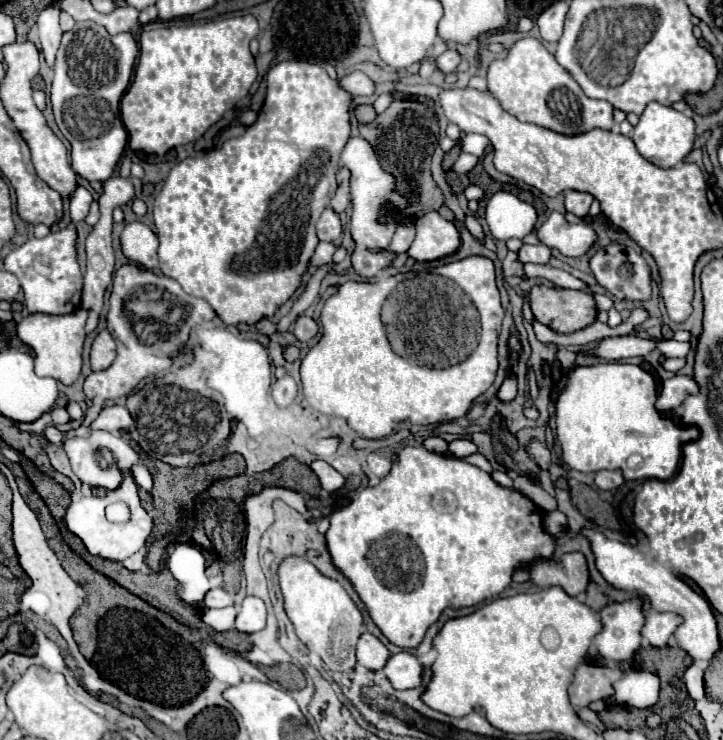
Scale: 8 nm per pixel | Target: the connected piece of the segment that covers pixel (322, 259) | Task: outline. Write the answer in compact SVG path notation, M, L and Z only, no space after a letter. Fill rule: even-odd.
M320 242L318 248L316 248L316 252L314 252L314 256L312 256L312 260L310 260L310 264L312 266L320 266L320 264L330 262L332 256L334 256L334 252L336 252L336 246L332 242Z

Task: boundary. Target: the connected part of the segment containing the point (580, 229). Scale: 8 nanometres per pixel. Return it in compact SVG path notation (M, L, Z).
M552 212L550 218L540 226L538 238L542 244L560 250L570 258L584 256L598 240L590 224L568 224L560 212Z

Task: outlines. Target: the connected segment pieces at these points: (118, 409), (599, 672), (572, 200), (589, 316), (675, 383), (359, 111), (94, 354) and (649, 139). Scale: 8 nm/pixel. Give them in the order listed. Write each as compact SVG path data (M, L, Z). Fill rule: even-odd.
M104 406L98 414L98 418L92 422L94 430L106 430L106 432L120 432L126 430L132 424L132 416L126 406Z
M580 664L578 670L574 672L574 682L568 688L572 706L580 710L594 700L614 696L614 682L620 678L622 678L622 672L618 668Z
M568 190L564 194L564 206L566 206L566 210L572 212L572 214L576 214L576 216L580 216L580 218L584 218L588 214L588 208L590 208L592 200L594 198L590 194L586 194L586 192Z
M552 286L530 290L534 318L552 330L582 330L596 320L596 304L590 294Z
M676 374L676 376L662 382L656 408L660 412L676 410L684 402L686 396L696 394L696 392L700 392L700 388L698 388L698 384L696 384L696 380L692 376L678 376Z
M358 106L354 112L356 112L356 118L360 124L370 124L376 118L376 112L372 106Z
M100 330L100 334L94 338L92 342L92 350L90 350L90 364L92 370L104 370L114 362L116 356L116 342L110 336L108 330Z
M650 102L646 106L646 110L642 112L640 122L632 134L632 140L638 148L638 152L660 168L672 168L678 162L682 162L690 154L690 150L694 146L694 138L696 138L694 120L684 116L682 112L674 110L672 106L662 106L658 102Z

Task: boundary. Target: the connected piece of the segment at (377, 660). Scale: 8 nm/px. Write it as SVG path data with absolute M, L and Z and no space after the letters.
M370 632L360 634L358 646L356 646L358 664L362 664L368 670L380 670L386 664L388 656L390 656L388 648L376 636L372 636Z

